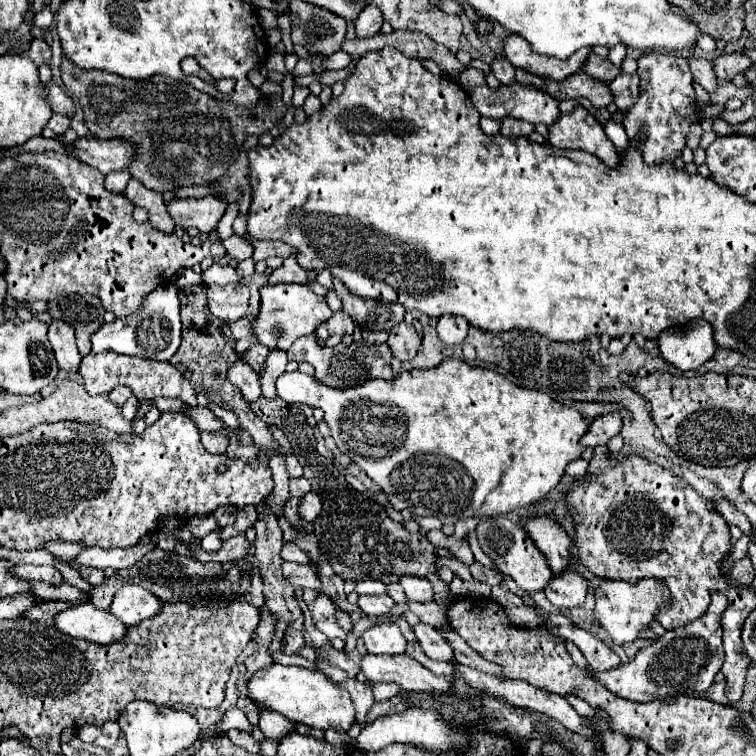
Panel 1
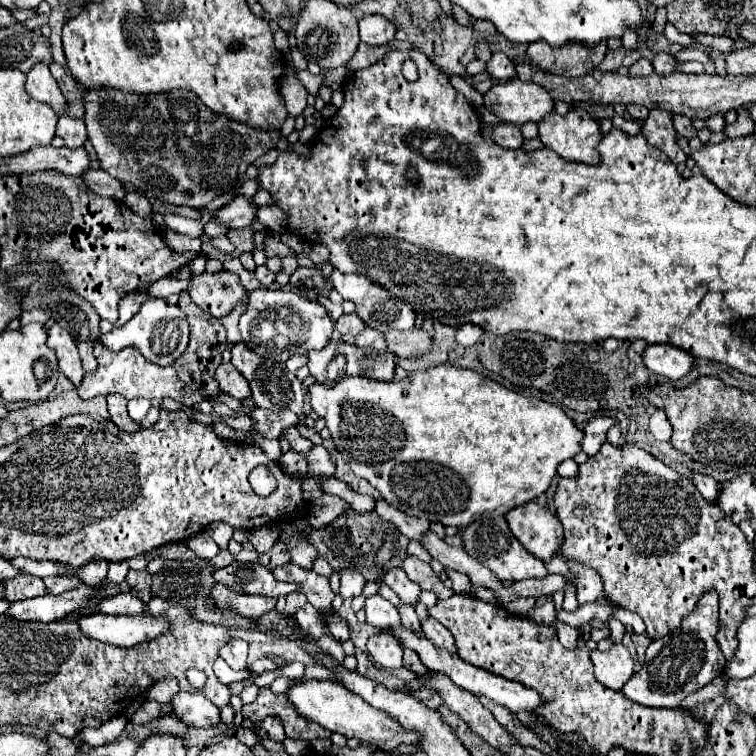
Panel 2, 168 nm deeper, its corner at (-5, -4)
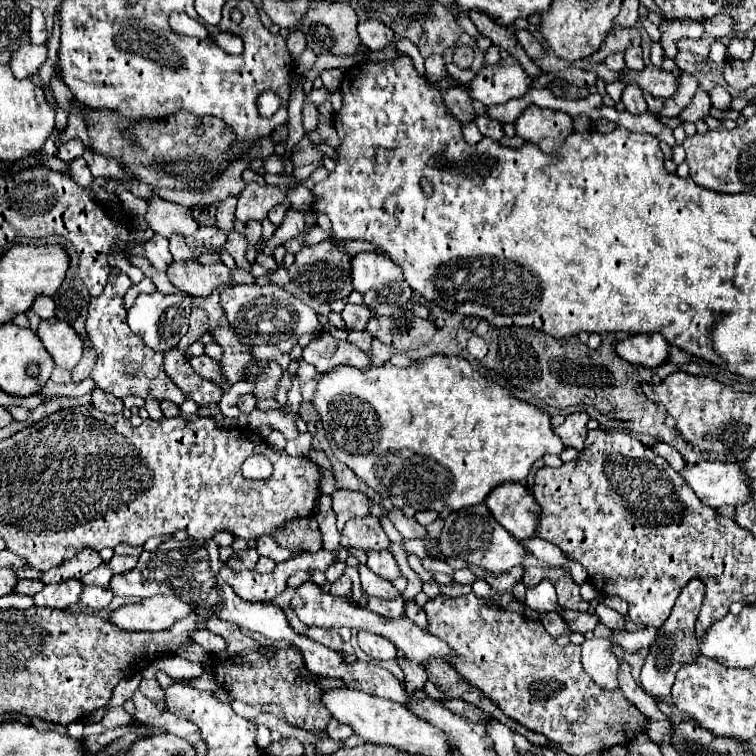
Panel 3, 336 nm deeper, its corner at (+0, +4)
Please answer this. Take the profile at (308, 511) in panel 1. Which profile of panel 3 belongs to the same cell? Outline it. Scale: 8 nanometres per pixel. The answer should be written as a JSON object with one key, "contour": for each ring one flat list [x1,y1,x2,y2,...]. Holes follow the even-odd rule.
{"contour":[[336,490,332,494,332,508,338,516,338,528,342,530,350,518,362,518,370,514,370,500,362,492]]}

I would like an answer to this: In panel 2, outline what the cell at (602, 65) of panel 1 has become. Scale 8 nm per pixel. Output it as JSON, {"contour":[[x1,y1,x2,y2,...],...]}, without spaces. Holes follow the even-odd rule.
{"contour":[[619,48,619,50,609,50,607,56,603,58,603,62,599,64,599,70,601,72,615,72,621,64,623,64,623,58,627,56,627,50]]}

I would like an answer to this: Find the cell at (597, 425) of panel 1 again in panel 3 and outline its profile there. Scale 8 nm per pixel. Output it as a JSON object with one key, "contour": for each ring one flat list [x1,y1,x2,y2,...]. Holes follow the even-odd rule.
{"contour":[[578,412,578,414,570,414,566,416,566,420,554,428,554,434,560,436,560,440,576,450,584,448,584,440,586,440,586,422,588,422,588,414]]}

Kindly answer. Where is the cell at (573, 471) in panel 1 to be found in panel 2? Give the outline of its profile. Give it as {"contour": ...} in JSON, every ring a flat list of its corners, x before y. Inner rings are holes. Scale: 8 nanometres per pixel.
{"contour":[[565,460,565,462,559,464,557,474,563,476,563,478,573,478,573,476,577,474,577,466,579,466,579,464,577,464,575,460]]}

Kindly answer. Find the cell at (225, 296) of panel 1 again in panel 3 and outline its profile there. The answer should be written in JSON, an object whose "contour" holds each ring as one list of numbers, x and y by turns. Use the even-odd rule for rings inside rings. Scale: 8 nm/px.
{"contour":[[216,252,204,254,200,260,170,262,166,274,172,286,196,298,208,296,214,288,226,286,230,282,230,270,224,266]]}

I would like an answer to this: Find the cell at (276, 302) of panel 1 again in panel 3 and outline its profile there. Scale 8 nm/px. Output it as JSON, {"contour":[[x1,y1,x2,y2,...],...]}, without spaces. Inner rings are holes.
{"contour":[[276,284,226,286,220,292,220,306,224,308,226,318,228,318,230,326,234,328,234,332,240,336,240,342,244,342,248,346,278,344,286,336,292,336,292,334,302,336,302,334,310,334,310,332,318,334,322,328,318,322,318,314,310,306,306,306,304,302,300,302,298,298,294,298,290,292,286,292,284,288,280,288]]}

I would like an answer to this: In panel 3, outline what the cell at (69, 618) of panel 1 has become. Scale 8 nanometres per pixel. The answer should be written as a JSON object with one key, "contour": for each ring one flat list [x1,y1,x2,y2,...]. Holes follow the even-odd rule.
{"contour":[[152,596,138,604,128,604,110,614,112,624,124,630,152,630,160,632,174,622,192,614,194,608,178,596]]}

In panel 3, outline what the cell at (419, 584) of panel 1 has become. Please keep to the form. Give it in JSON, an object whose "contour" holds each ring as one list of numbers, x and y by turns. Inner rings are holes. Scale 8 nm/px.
{"contour":[[368,550,366,554,368,554,366,566,370,570,374,570,378,576,382,576,386,580,394,580,400,576,400,568,388,550]]}

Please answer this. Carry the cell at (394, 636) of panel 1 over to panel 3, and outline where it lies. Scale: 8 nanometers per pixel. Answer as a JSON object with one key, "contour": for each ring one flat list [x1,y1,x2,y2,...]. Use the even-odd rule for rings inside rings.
{"contour":[[364,630,358,632,358,646,360,646,370,658,374,658,374,660,390,660,390,658,396,656,396,646,394,646,390,640,382,638,382,636,378,636,378,634,364,632]]}

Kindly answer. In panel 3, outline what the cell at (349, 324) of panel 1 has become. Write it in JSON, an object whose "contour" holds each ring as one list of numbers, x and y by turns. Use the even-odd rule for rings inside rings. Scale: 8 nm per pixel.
{"contour":[[346,304,346,308,342,310,342,318,344,318,348,330,364,330,370,320,370,314,372,314,370,308,364,304,360,304,360,306]]}

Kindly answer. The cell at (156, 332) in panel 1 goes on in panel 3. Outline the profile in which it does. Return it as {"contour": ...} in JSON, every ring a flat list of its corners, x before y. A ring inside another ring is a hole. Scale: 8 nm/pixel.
{"contour":[[156,290,152,294,138,294,134,306,128,310,128,326,152,350,156,350,156,352,168,352,172,348,176,348,176,344,180,342,180,338,186,334,192,306,194,306,194,298,188,296,186,292,162,294,162,292]]}

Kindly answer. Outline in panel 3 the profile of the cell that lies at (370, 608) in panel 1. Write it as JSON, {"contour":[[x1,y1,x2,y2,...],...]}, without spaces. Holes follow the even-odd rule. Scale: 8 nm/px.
{"contour":[[396,596,392,600,384,600,384,598,370,598,368,600,368,608,384,618,400,618,404,616,404,600,402,596]]}

